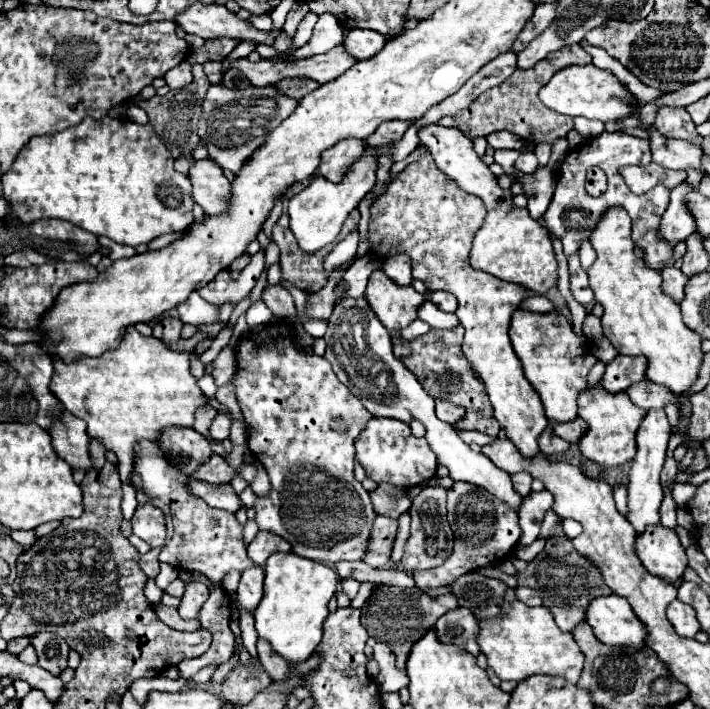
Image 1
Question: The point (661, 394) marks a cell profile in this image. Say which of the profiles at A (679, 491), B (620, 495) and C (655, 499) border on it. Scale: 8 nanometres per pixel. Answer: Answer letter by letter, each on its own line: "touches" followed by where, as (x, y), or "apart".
A: apart
B: apart
C: touches (655, 408)

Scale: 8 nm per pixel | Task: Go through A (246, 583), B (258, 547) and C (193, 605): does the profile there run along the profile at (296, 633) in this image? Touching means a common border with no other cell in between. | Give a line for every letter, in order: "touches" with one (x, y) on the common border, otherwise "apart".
A: touches (262, 589)
B: touches (276, 552)
C: apart

